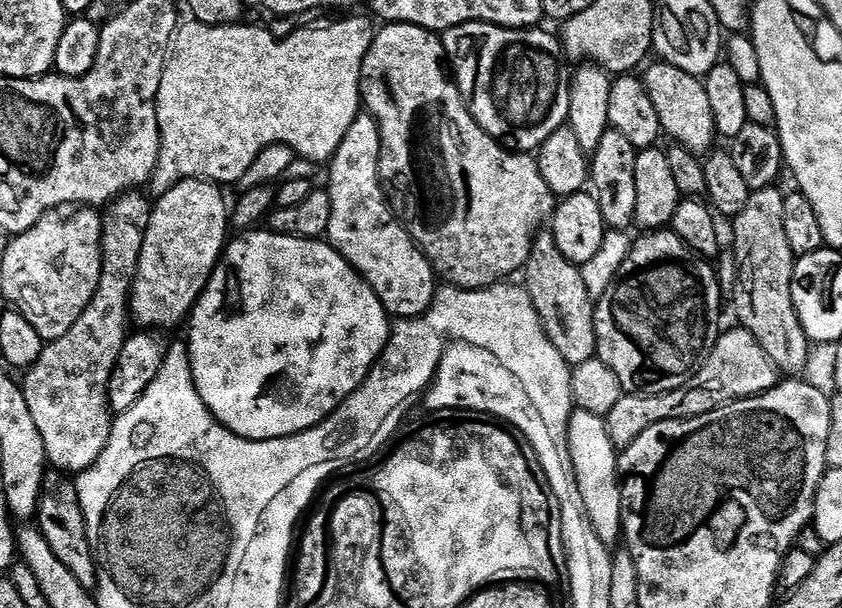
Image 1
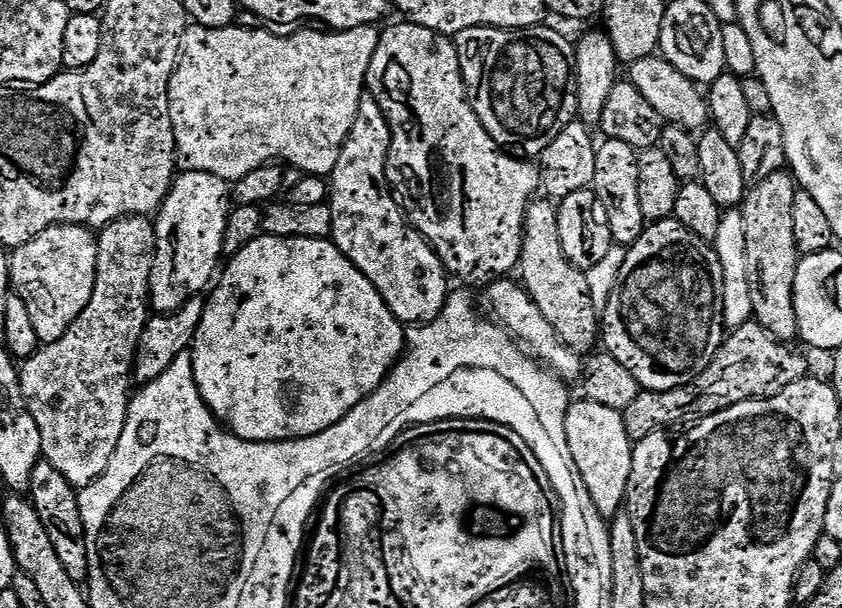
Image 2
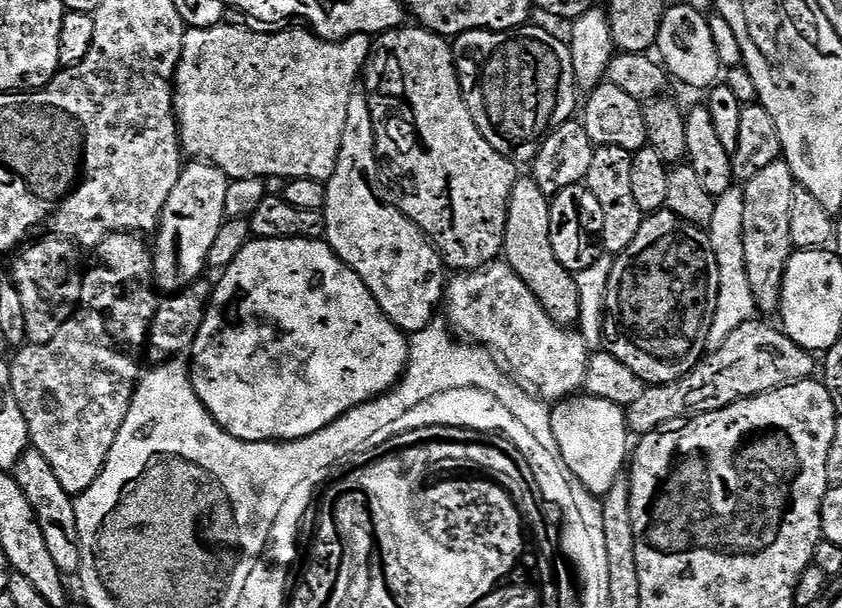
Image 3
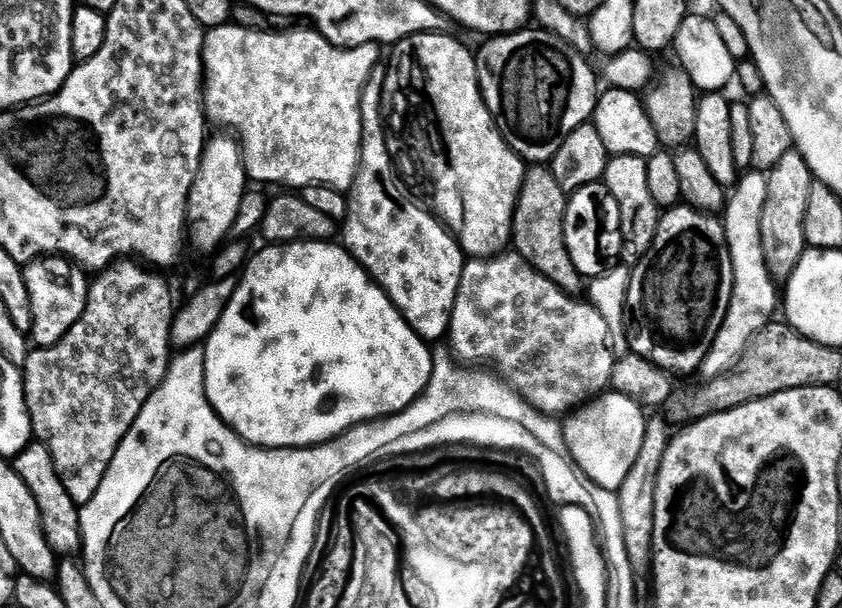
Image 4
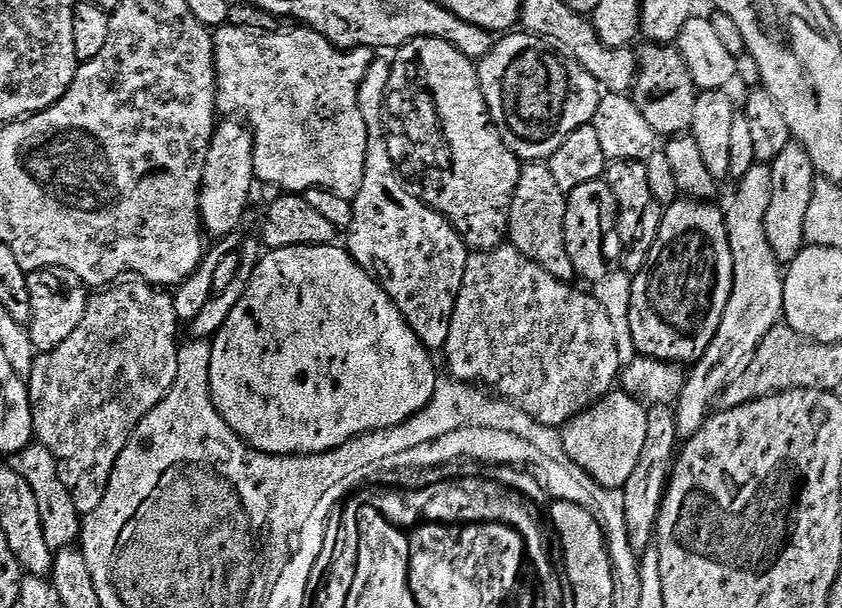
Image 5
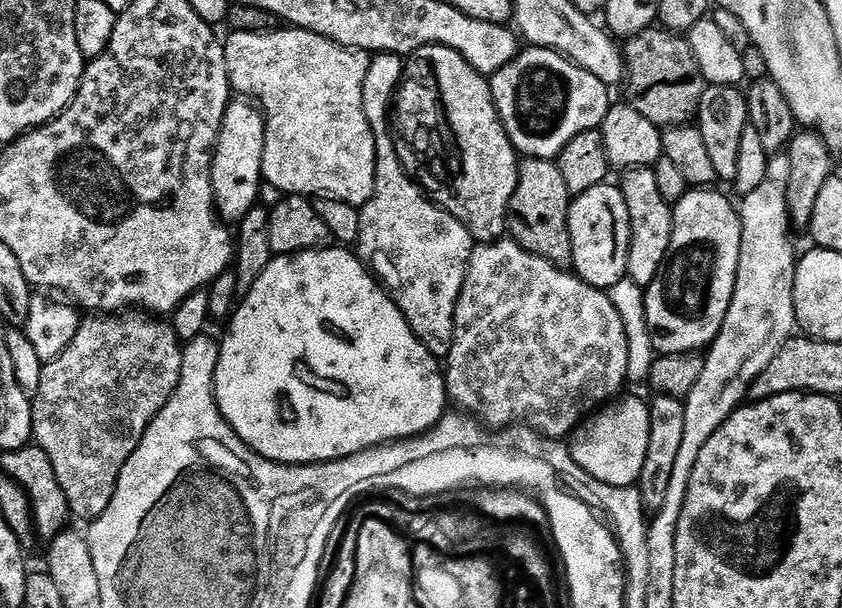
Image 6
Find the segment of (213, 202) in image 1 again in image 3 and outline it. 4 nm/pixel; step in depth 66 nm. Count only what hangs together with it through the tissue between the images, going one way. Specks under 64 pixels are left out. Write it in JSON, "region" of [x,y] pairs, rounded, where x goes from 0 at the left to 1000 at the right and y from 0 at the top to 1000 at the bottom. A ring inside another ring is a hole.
{"region":[[[238,266],[234,271],[229,283],[217,285],[216,296],[220,304],[233,304],[229,309],[217,311],[223,331],[220,332],[214,357],[204,368],[204,382],[209,387],[209,454],[219,470],[227,470],[241,456],[238,452],[247,441],[247,419],[268,367],[272,298],[246,268]]]}

